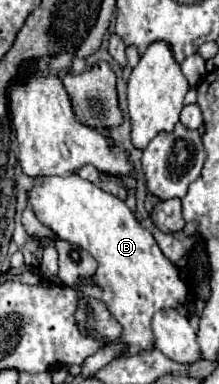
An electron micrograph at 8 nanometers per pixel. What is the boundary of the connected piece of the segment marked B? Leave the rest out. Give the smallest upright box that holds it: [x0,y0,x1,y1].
[28,173,188,355]

